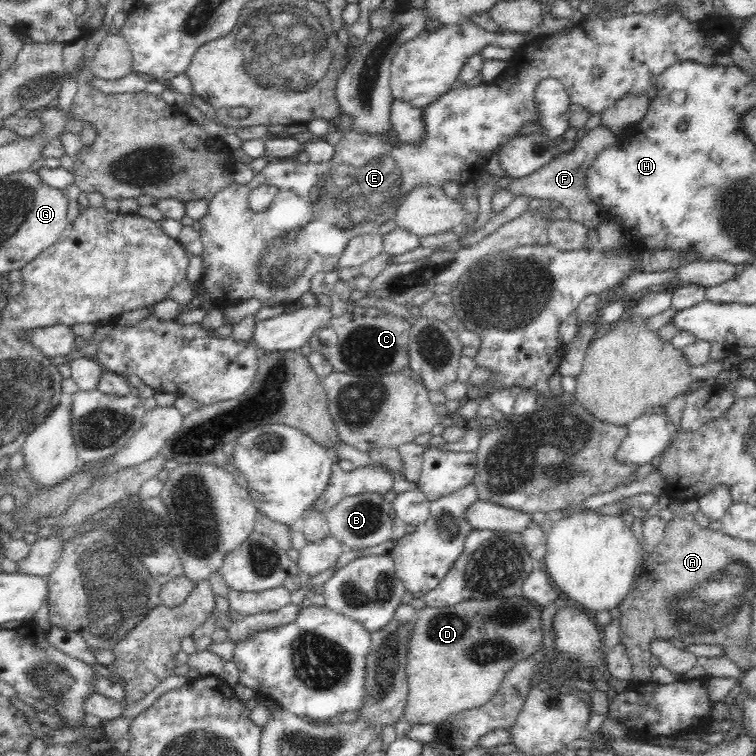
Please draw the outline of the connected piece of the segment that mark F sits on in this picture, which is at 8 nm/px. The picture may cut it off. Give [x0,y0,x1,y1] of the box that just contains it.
[509,126,617,230]

